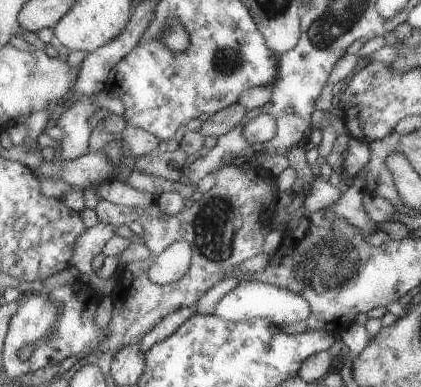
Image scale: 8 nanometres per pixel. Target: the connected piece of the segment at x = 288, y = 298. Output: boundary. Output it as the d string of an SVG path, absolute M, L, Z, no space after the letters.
M241 281L237 287L224 295L221 301L218 301L213 314L233 323L264 318L280 326L291 327L312 316L312 305L303 295L287 287L263 281Z

